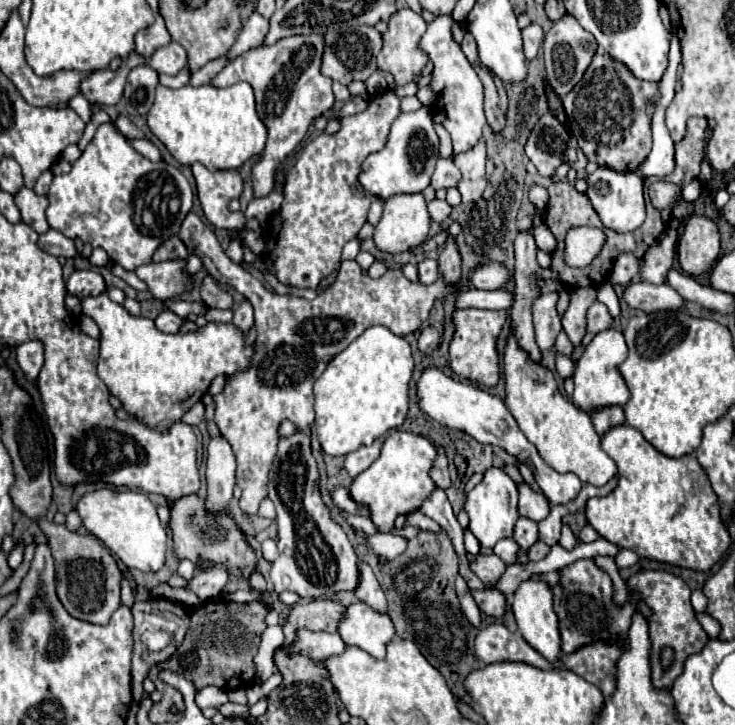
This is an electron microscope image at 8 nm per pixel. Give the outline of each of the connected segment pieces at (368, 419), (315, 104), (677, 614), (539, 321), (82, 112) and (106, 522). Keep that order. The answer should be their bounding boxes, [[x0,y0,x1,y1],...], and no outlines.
[[314,325,414,455],[212,35,334,197],[630,570,708,689],[532,291,562,349],[68,95,90,123],[76,487,166,571]]

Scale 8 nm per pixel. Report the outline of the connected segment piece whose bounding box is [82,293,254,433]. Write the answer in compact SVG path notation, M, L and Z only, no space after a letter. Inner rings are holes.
M106 293L98 297L82 299L82 313L92 317L100 327L100 361L98 361L98 377L106 383L110 393L120 399L122 407L128 415L142 421L150 429L160 433L168 433L170 425L178 423L184 413L194 407L202 395L208 391L212 379L216 375L232 375L238 369L246 369L250 365L252 349L244 347L244 335L230 323L208 323L196 333L162 333L156 329L154 321L148 317L134 317L122 305L108 299Z

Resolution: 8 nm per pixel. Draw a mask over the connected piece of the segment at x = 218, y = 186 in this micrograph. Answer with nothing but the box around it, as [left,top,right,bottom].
[192,163,262,233]

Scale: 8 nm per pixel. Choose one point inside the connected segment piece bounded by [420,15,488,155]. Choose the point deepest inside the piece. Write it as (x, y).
(459, 93)

